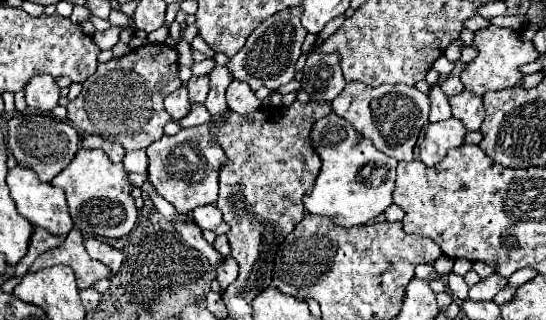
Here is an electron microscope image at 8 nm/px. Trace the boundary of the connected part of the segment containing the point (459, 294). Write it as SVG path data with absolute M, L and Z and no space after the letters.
M450 272L448 275L448 287L451 289L453 295L462 301L469 297L469 287L465 283L462 276Z

